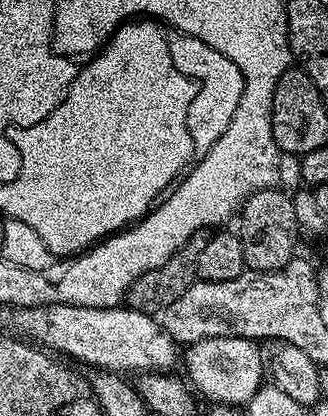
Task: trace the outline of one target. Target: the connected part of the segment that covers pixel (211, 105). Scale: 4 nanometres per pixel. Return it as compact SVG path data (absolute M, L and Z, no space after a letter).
M174 32L167 37L166 43L172 56L172 64L176 64L176 68L184 72L184 76L198 81L196 96L192 104L188 104L188 136L192 136L195 155L207 154L212 144L216 144L216 140L224 136L228 124L232 124L232 116L236 112L236 104L240 104L246 81L235 62L216 52L216 48L204 44L204 40L196 40L196 36Z

